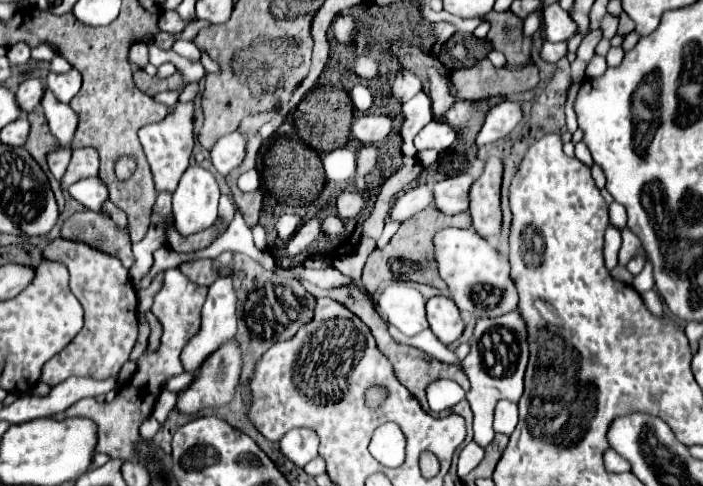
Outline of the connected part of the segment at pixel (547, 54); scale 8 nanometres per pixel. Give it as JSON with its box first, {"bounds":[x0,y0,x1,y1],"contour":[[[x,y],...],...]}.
{"bounds":[541,41,567,63],"contour":[[[545,41],[541,47],[541,59],[547,63],[557,63],[559,59],[563,59],[567,53],[567,45],[565,43],[551,43]]]}

